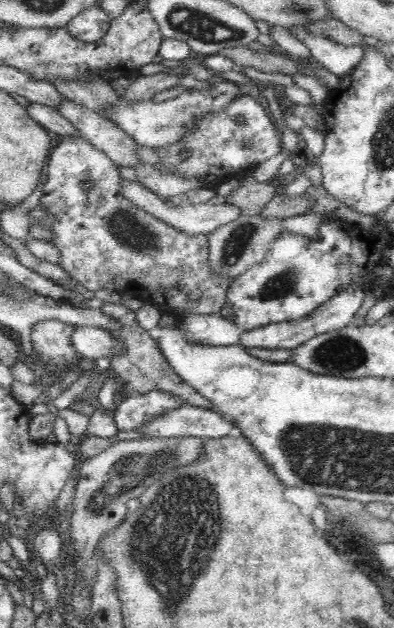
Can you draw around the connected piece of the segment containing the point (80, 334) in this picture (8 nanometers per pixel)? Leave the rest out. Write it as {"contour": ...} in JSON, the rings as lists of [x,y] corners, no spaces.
{"contour":[[[83,325],[72,326],[70,344],[81,357],[85,357],[85,362],[114,356],[123,347],[122,343],[117,343],[117,339],[113,339],[110,332],[103,328]]]}

